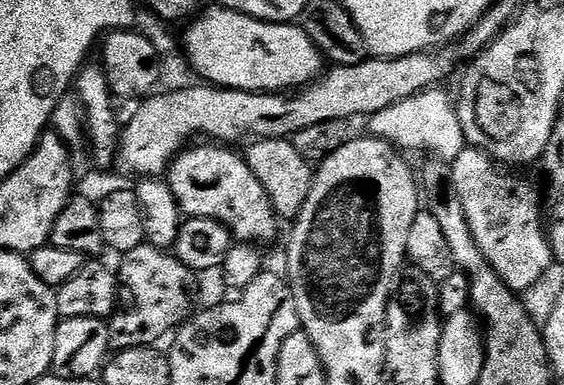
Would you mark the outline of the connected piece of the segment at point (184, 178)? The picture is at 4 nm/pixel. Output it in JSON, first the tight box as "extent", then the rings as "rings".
{"extent":[167,145,279,245],"rings":[[[225,145],[205,146],[209,147],[190,146],[182,151],[173,160],[167,172],[169,188],[175,193],[177,204],[181,206],[182,212],[194,219],[214,219],[219,221],[229,230],[230,236],[234,240],[242,243],[262,245],[261,243],[271,242],[277,235],[279,220],[277,212],[273,210],[271,201],[263,189],[263,185],[259,185],[259,177],[255,177],[255,173],[251,173],[248,163],[245,162],[240,154],[236,155],[233,152],[236,150],[230,149]]]}

